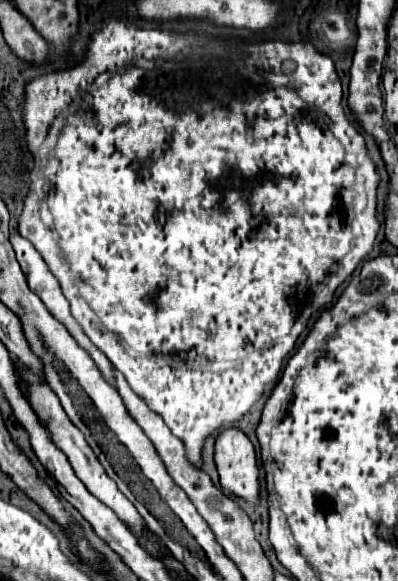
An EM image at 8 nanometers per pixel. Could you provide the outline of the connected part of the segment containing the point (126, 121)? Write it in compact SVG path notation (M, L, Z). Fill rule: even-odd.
M105 18L105 22L103 22L103 24L101 24L101 26L99 26L99 28L97 28L97 32L95 32L95 34L93 34L93 40L91 40L91 44L89 44L89 54L87 54L87 58L85 58L85 60L83 60L83 64L81 64L81 66L75 66L75 68L71 68L71 70L65 70L65 72L57 72L57 74L49 74L49 76L41 76L41 78L35 78L35 80L31 80L31 82L29 82L29 84L27 84L27 90L25 90L25 100L23 100L23 102L21 102L21 108L23 108L23 118L25 118L25 128L27 128L27 138L44 138L44 142L43 142L43 144L42 144L42 146L41 146L41 147L40 147L40 149L39 149L39 151L38 151L38 155L39 155L39 156L40 156L40 157L42 157L42 153L44 153L44 150L46 150L46 147L52 147L52 150L51 150L51 151L50 151L50 152L49 152L49 154L48 154L48 157L47 157L47 159L46 159L46 166L45 166L45 167L44 167L44 174L45 174L45 176L46 176L46 177L47 177L47 178L48 178L48 180L49 180L49 182L50 182L50 190L49 190L49 191L44 191L44 190L40 190L40 191L39 191L39 192L38 192L38 190L37 190L37 189L31 189L31 190L30 190L30 191L31 191L31 193L32 193L32 192L33 192L33 193L34 193L34 194L44 194L44 197L43 197L43 201L44 201L44 202L45 202L45 203L47 203L47 204L48 204L48 206L49 206L49 208L50 208L50 211L51 211L51 212L53 212L53 216L55 216L55 228L57 228L57 232L59 232L59 246L61 246L61 250L63 250L63 254L65 254L65 256L63 256L63 254L61 254L61 250L59 250L59 248L57 248L57 250L53 250L53 248L43 248L43 258L45 258L45 262L47 262L47 266L49 266L49 270L51 270L51 272L53 272L53 274L55 274L55 276L57 276L57 280L59 280L59 282L61 282L61 288L63 288L63 294L65 294L65 298L67 298L67 300L69 300L69 304L71 304L71 314L73 314L73 316L75 316L75 320L79 320L79 324L81 324L81 326L83 326L83 330L85 330L85 334L89 334L89 338L91 338L91 340L93 340L93 342L95 342L95 344L97 344L97 346L99 346L99 348L101 348L101 350L103 350L103 352L105 352L105 354L107 354L107 358L109 358L109 360L111 360L111 364L113 364L113 366L115 366L115 368L117 368L117 370L119 370L119 372L121 372L121 374L123 374L123 376L125 376L125 378L127 378L127 380L129 380L129 386L131 386L131 388L133 388L133 390L135 390L135 392L137 392L137 394L139 394L139 396L141 396L141 398L143 398L143 400L145 400L145 402L147 402L147 404L149 404L149 408L151 408L151 410L153 410L153 412L157 412L157 414L161 414L161 418L163 418L163 420L165 420L165 424L167 424L167 426L169 426L169 428L171 428L171 430L173 430L173 434L177 434L177 436L179 436L179 438L181 438L181 440L183 440L183 442L185 442L185 450L187 450L187 458L189 458L189 460L191 460L191 462L193 462L193 464L195 464L195 466L199 466L199 468L201 468L201 464L203 464L203 460L201 460L201 450L203 450L203 442L205 442L205 438L207 438L207 436L209 436L209 434L211 434L211 432L217 432L217 430L221 430L221 428L223 428L223 426L229 426L229 424L233 424L233 422L237 422L237 420L241 420L241 418L243 418L243 416L245 416L245 414L247 414L247 412L249 412L249 408L251 408L251 406L253 406L253 404L255 404L255 402L257 402L257 400L259 400L259 398L261 398L261 396L263 396L263 392L265 392L265 388L267 388L267 386L269 386L269 388L271 388L271 386L273 386L273 384L275 384L275 382L277 382L277 376L279 376L279 370L281 370L281 364L283 364L283 358L285 358L285 356L287 356L287 354L289 354L289 352L291 352L291 350L293 350L293 346L295 346L295 340L297 340L297 336L299 336L299 334L301 334L301 332L303 332L303 328L305 328L305 326L307 326L307 322L309 322L309 318L311 318L311 317L312 317L312 316L314 316L314 315L315 315L315 312L319 312L319 311L321 311L321 310L322 310L322 309L323 309L323 308L325 308L325 307L327 307L327 306L329 306L329 304L332 304L332 302L333 302L333 297L334 297L334 294L335 294L335 291L336 291L336 290L337 290L337 288L338 288L338 287L339 287L339 286L340 286L340 285L341 285L341 284L342 284L342 283L343 283L343 282L344 282L344 281L345 281L345 280L347 280L347 279L348 279L348 278L350 278L350 277L351 277L351 275L352 275L352 274L353 274L353 272L354 272L354 270L355 270L355 268L357 268L357 267L358 267L358 266L359 266L359 265L360 265L360 263L361 263L361 260L363 260L363 259L364 259L364 258L365 258L365 256L367 256L367 254L369 254L369 252L371 252L371 248L373 248L373 242L375 242L375 236L377 236L377 230L379 230L379 222L377 222L377 216L375 216L375 198L377 198L377 182L379 182L379 174L377 174L377 170L375 170L375 164L373 164L373 162L371 162L371 158L369 158L369 156L367 156L367 148L365 148L365 140L363 140L363 136L361 136L361 134L359 134L359 132L357 132L357 130L355 130L355 126L353 126L353 124L351 124L351 120L349 120L349 118L347 118L347 116L345 116L345 114L343 114L343 106L341 106L341 98L343 98L343 90L341 90L341 82L339 82L339 76L337 76L337 72L335 72L335 64L333 64L333 60L331 60L331 58L329 58L329 56L323 56L323 54L319 54L319 52L317 52L317 50L315 50L315 48L313 48L313 46L311 46L311 44L287 44L287 42L279 42L279 40L271 40L271 42L263 42L263 44L247 44L247 45L244 45L244 44L243 44L243 45L242 45L242 42L240 42L240 41L238 41L238 40L235 40L235 42L234 42L234 40L232 40L232 41L231 41L231 42L224 42L224 41L217 41L217 40L207 40L207 38L203 38L203 40L199 40L199 42L197 42L197 44L193 44L193 46L191 46L191 50L189 50L189 52L187 52L187 54L179 54L179 56L177 56L177 58L179 58L179 62L177 62L177 64L175 64L175 62L171 62L171 64L163 64L163 66L161 66L161 68L157 68L157 70L169 70L169 72L167 72L167 74L159 74L159 72L157 72L157 70L151 70L151 72L147 72L147 70L139 70L139 68L131 68L131 66L134 66L134 65L135 65L135 60L137 60L137 58L149 58L149 60L153 60L153 58L171 58L171 56L175 56L175 54L177 54L177 52L179 52L179 48L181 48L181 46L183 46L183 40L185 40L185 36L175 36L175 34L171 34L171 32L163 32L163 30L157 30L157 28L149 28L149 30L141 30L141 28L135 28L135 26L133 26L133 24L131 24L131 22L129 22L129 20L127 20L127 18ZM242 49L243 49L243 50L245 50L245 54L249 54L249 56L251 56L251 58L253 58L253 62L255 62L255 66L257 66L257 68L261 68L261 70L267 70L267 72L277 72L277 74L287 74L287 76L289 76L289 84L291 84L291 86L293 86L293 88L295 88L295 90L297 90L297 94L299 94L299 96L301 96L301 98L305 98L305 102L307 102L307 104L311 104L311 106L315 106L315 108L319 108L319 110L321 110L321 112L325 112L325 114L327 114L327 116L329 116L329 118L331 118L331 122L333 122L333 127L329 127L329 128L327 128L327 126L325 126L325 124L323 124L323 122L319 122L319 118L317 118L317 116L309 116L309 114L307 114L307 106L305 106L305 102L303 102L303 100L301 100L301 98L299 98L299 96L297 96L297 94L295 94L295 90L293 90L293 88L273 88L273 86L269 86L269 84L267 84L267 82L265 82L265 80L263 80L263 74L261 74L261 72L259 72L259 70L257 70L257 68L249 68L249 70L243 70L243 68L237 68L237 55L238 55L238 53L242 53ZM114 70L115 70L115 72L117 72L117 70L127 70L127 72L123 72L123 74L115 74L115 76L111 76L111 78L109 78L109 82L107 82L107 84L105 84L105 86L103 86L103 88L99 88L99 90L97 90L97 92L91 92L91 94L87 94L87 96L85 96L85 98L83 98L83 100L85 100L85 104L83 104L83 108L81 108L81 112L77 112L77 114L73 114L73 116L69 116L69 118L67 118L67 126L65 126L65 128L63 128L63 132L61 132L61 138L59 138L59 139L58 139L58 141L57 141L57 142L56 142L56 143L55 143L55 141L54 141L54 139L53 139L53 133L54 133L54 132L48 132L48 131L47 131L47 130L49 130L49 128L51 128L51 124L53 124L53 118L55 118L55 116L57 116L57 114L59 114L59 112L61 112L61 111L62 111L62 112L63 112L63 111L65 111L65 110L66 110L66 109L67 109L67 106L69 106L69 104L70 104L70 103L71 103L71 102L73 102L73 98L76 98L76 97L77 97L77 96L78 96L78 97L79 97L79 90L83 90L83 88L87 88L87 87L88 87L88 88L89 88L89 86L90 86L90 84L91 84L91 83L92 83L92 82L93 82L93 81L94 81L94 80L95 80L95 78L97 78L97 77L98 77L98 76L99 76L99 75L100 75L100 74L102 74L102 73L104 73L104 72L113 72L113 71L114 71ZM345 162L347 162L347 164L349 164L349 166L353 166L353 168L355 168L355 198L353 198L353 202L351 202L351 204L355 204L355 214L353 214L353 210L351 210L351 204L349 204L349 202L347 202L347 200L349 200L349 198L347 198L347 194L351 194L351 196L353 196L353 192L351 192L351 184L353 184L353 170L349 170L349 166L345 166ZM71 270L73 270L73 274L75 274L75 278L77 278L77 280L79 280L79 290L81 290L81 296L83 296L83 298L85 298L85 300L87 300L87 302L89 302L89 304L87 304L87 302L85 302L85 300L83 300L83 298L81 298L81 296L79 296L79 292L77 292L77 284L75 284L75 282L73 282L73 276L71 276Z

